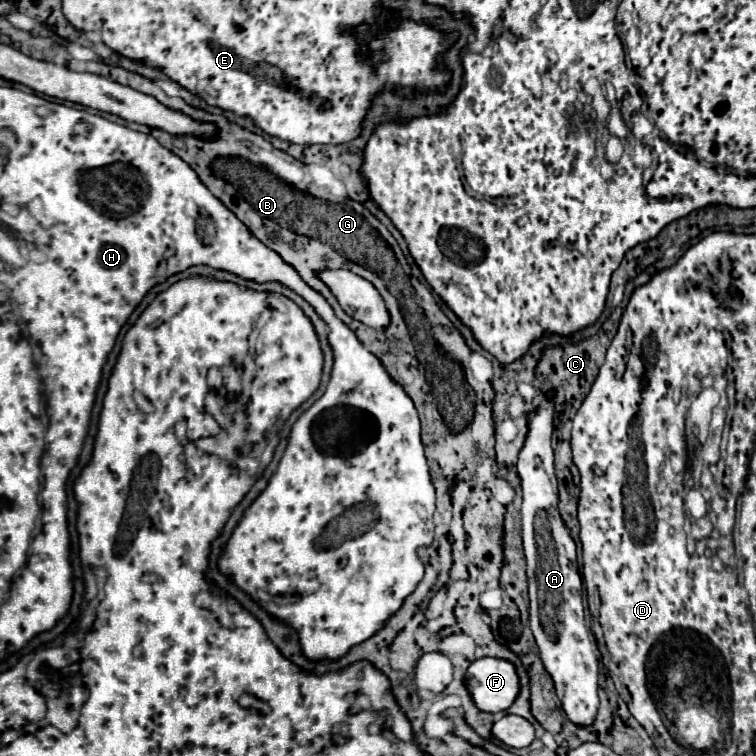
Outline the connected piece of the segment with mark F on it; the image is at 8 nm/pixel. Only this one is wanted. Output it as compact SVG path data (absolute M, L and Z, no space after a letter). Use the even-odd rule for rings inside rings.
M498 658L474 660L466 670L466 688L480 712L502 712L512 706L520 684L510 662Z

